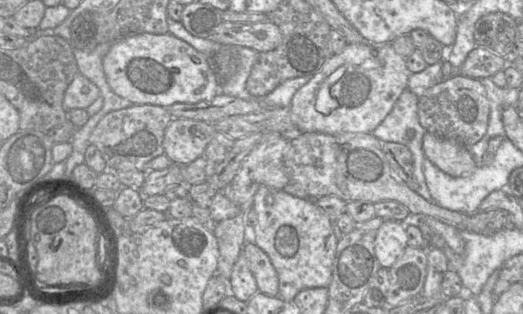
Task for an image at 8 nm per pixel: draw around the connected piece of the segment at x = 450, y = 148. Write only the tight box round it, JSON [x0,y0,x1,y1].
[422,132,476,177]

